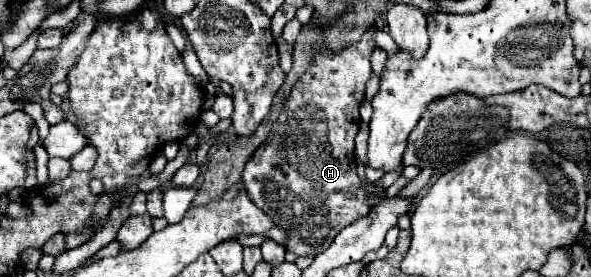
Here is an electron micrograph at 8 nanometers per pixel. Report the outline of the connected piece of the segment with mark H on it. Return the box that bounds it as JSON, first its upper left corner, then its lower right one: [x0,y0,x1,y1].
[242,28,374,256]

